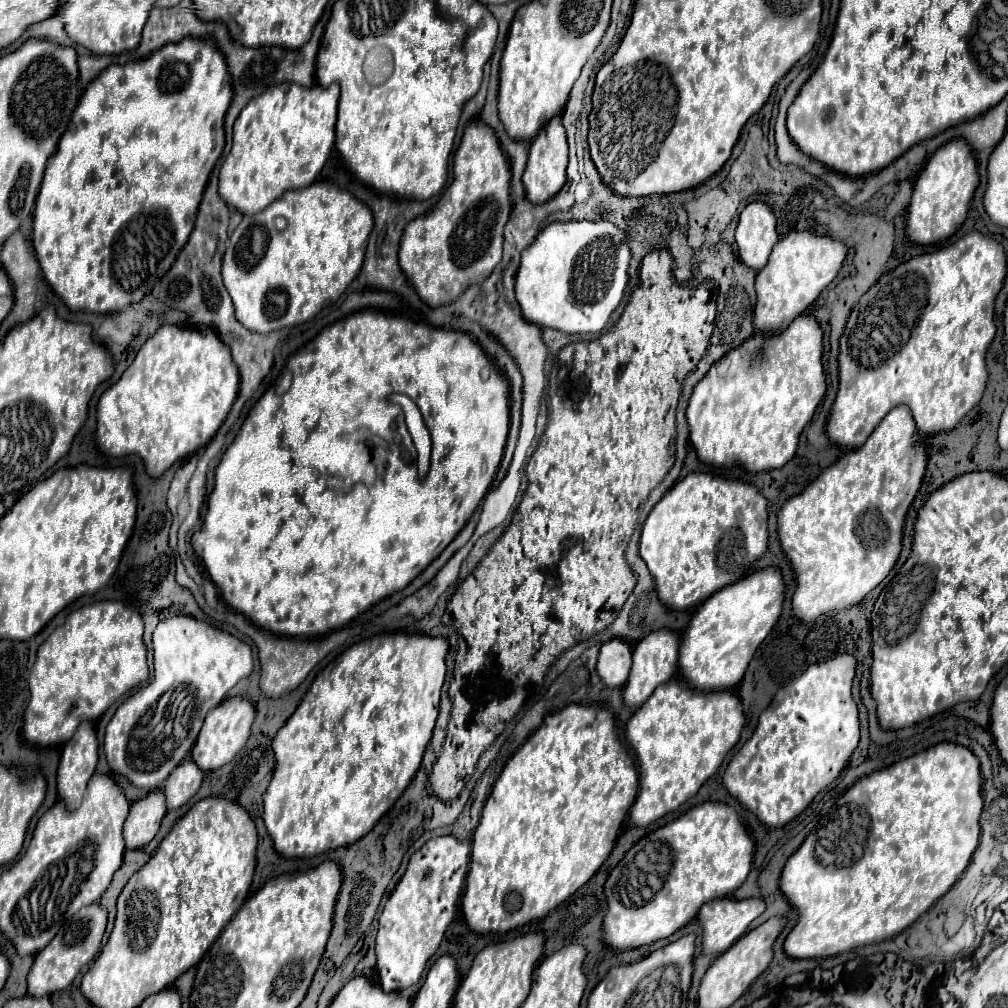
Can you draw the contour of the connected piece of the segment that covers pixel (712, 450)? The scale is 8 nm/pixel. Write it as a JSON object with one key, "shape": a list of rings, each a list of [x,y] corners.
{"shape":[[[812,314],[792,320],[782,332],[756,332],[718,360],[696,384],[686,412],[690,442],[706,464],[740,464],[748,472],[788,464],[802,430],[826,394],[822,366],[824,334]]]}

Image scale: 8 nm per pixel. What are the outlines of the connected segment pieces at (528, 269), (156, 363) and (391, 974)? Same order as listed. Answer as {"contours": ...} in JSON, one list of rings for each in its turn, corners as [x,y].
{"contours":[[[[608,220],[548,224],[522,252],[516,276],[516,300],[522,316],[532,324],[566,334],[600,332],[624,298],[630,260],[624,232]]],[[[180,324],[160,326],[138,350],[134,362],[126,368],[120,380],[100,396],[96,442],[100,450],[110,456],[138,454],[146,464],[146,472],[158,478],[176,460],[192,456],[192,452],[212,440],[236,400],[238,384],[240,372],[228,352],[228,346],[212,328],[192,328]]],[[[452,834],[432,838],[412,854],[402,880],[390,894],[378,920],[376,970],[384,992],[398,992],[414,986],[420,980],[428,960],[438,950],[446,928],[458,912],[468,864],[470,844]]]]}

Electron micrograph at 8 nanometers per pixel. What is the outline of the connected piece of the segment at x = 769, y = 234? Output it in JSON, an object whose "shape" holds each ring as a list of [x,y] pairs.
{"shape":[[[760,200],[750,202],[742,212],[736,228],[736,244],[740,260],[760,270],[766,266],[772,246],[778,242],[776,216],[772,208]]]}

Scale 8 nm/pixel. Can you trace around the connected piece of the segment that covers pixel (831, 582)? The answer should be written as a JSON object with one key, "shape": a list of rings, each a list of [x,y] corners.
{"shape":[[[906,406],[892,408],[864,446],[846,452],[836,464],[828,466],[804,492],[790,498],[778,512],[778,536],[782,550],[796,572],[796,592],[792,610],[798,620],[810,622],[830,610],[850,608],[874,590],[892,570],[902,548],[902,526],[926,474],[928,448],[916,430]]]}

